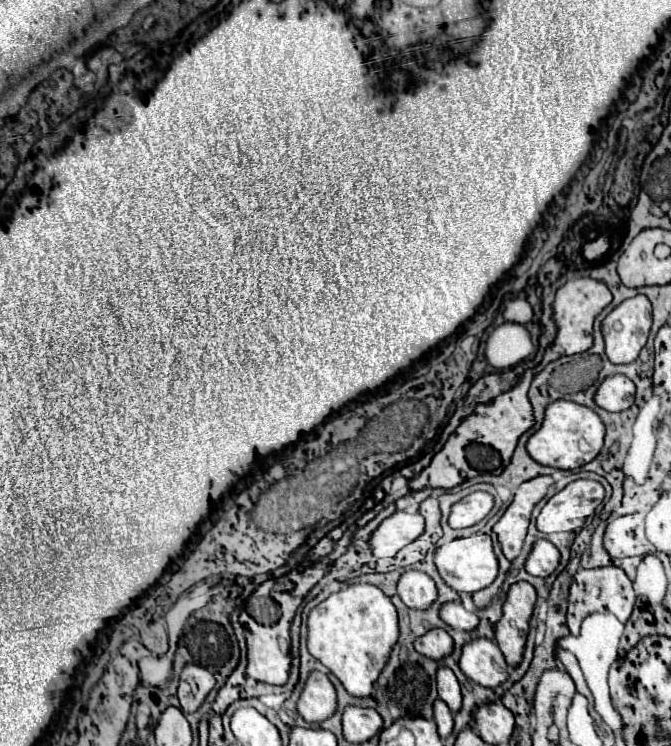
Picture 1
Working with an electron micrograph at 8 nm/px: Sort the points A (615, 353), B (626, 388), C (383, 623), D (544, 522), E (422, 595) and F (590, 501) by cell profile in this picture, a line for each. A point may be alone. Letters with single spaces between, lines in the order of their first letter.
A
B
C
D F
E

